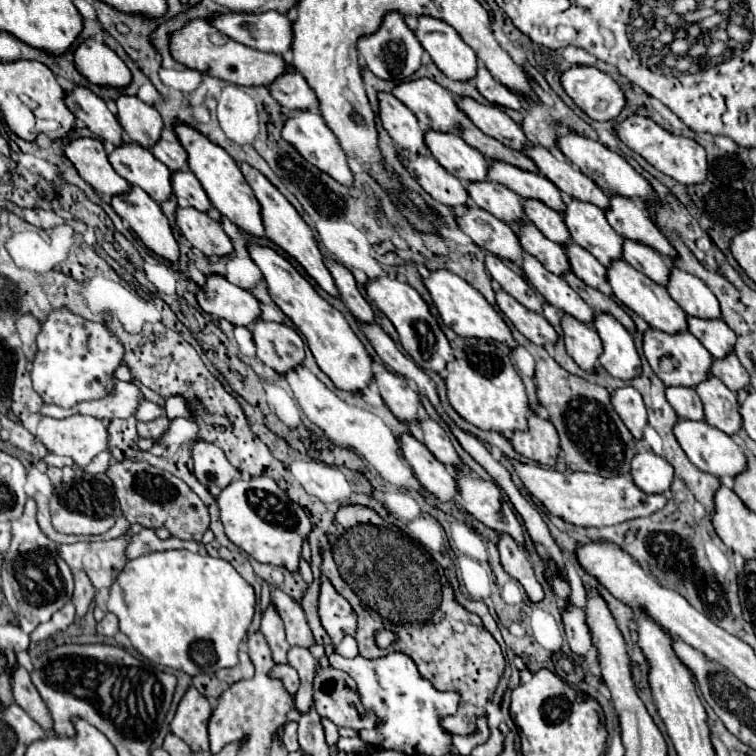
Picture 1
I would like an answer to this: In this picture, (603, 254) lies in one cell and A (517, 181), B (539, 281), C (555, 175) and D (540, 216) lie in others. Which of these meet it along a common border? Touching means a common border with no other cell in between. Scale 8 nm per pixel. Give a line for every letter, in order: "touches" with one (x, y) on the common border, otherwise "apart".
A: touches (564, 205)
B: apart
C: touches (585, 202)
D: touches (566, 225)

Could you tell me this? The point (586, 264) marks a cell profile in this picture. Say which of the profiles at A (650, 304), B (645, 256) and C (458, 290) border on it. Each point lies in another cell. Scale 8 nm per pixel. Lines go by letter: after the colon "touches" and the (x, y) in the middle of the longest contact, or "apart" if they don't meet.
A: touches (605, 275)
B: apart
C: apart

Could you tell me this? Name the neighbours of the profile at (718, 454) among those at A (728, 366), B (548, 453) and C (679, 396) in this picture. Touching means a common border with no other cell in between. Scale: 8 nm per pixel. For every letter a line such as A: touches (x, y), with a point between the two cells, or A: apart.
A: apart
B: apart
C: touches (690, 419)

